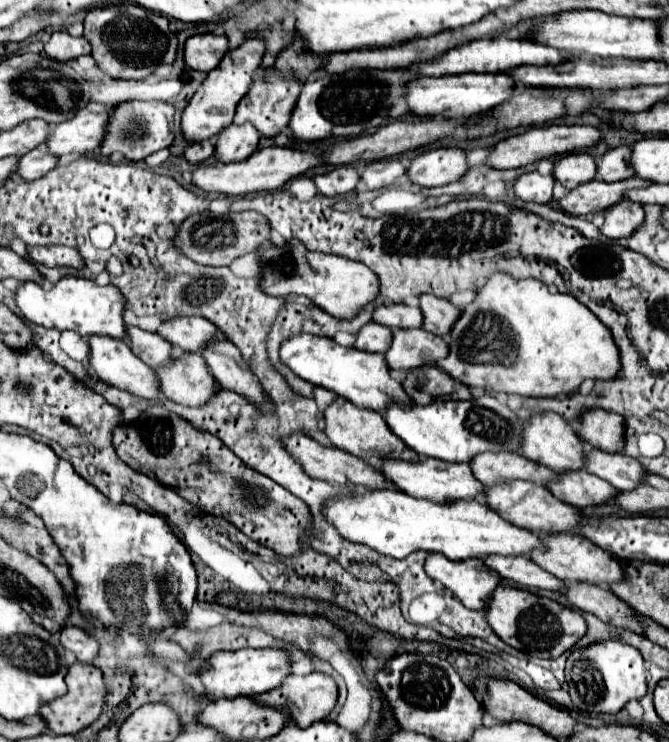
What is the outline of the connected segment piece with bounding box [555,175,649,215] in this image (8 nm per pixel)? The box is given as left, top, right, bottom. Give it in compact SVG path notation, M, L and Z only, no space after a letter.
M637 175L617 183L605 183L605 181L593 179L589 183L583 183L571 189L565 197L555 201L559 209L569 215L591 215L611 207L615 201L621 201L621 195L625 195L625 191L633 187L647 187L647 185L649 183L645 183L645 179L637 179Z

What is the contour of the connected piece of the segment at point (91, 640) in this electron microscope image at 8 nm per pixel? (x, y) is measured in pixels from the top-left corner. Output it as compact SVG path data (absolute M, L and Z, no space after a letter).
M69 625L65 631L61 631L61 645L73 651L81 663L93 663L99 653L99 641L95 635L75 625Z

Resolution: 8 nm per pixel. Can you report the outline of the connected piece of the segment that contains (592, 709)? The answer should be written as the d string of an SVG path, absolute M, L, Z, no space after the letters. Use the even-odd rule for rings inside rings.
M599 641L589 647L573 649L567 657L565 681L573 703L585 713L617 713L631 699L647 693L647 677L641 653L623 641Z

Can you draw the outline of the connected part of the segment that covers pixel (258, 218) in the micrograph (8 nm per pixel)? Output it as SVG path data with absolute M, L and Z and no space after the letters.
M211 211L195 213L179 225L175 235L175 247L189 259L201 265L229 265L233 259L257 251L269 239L269 223L257 211L241 211L241 213L225 213L221 217Z

